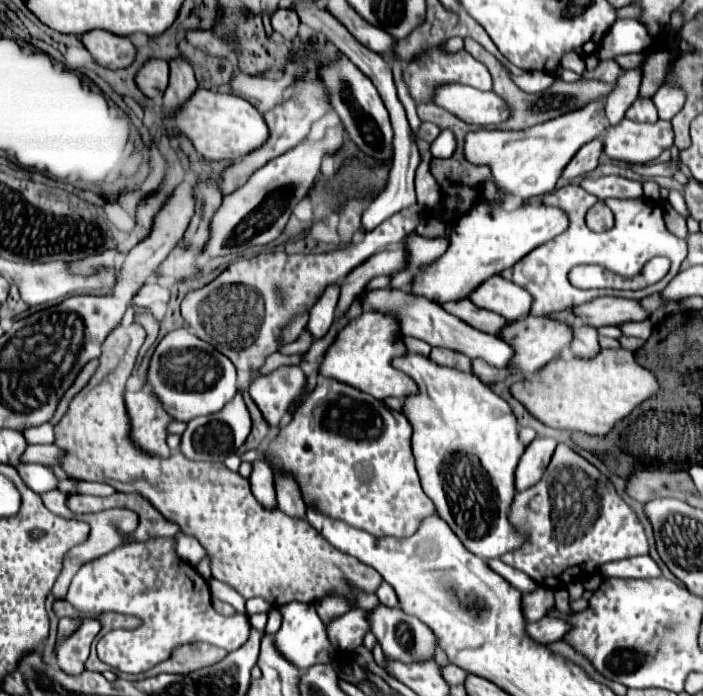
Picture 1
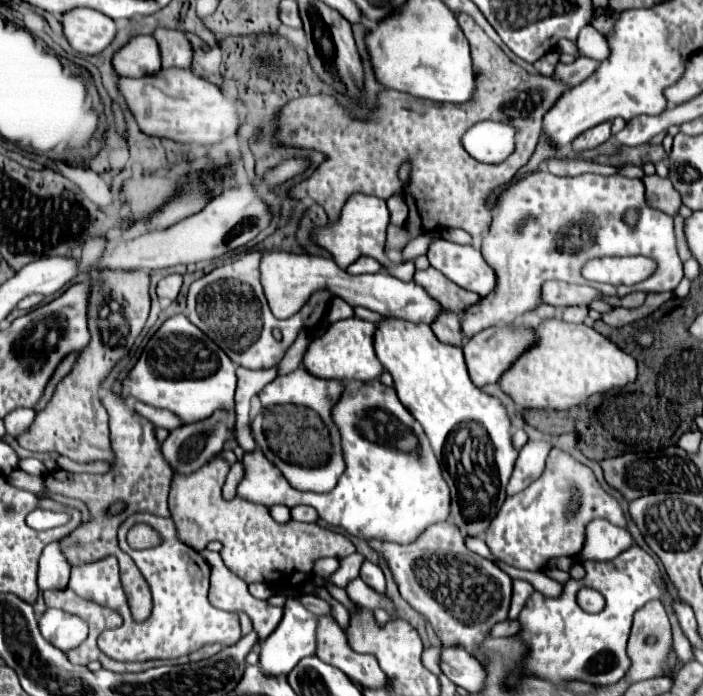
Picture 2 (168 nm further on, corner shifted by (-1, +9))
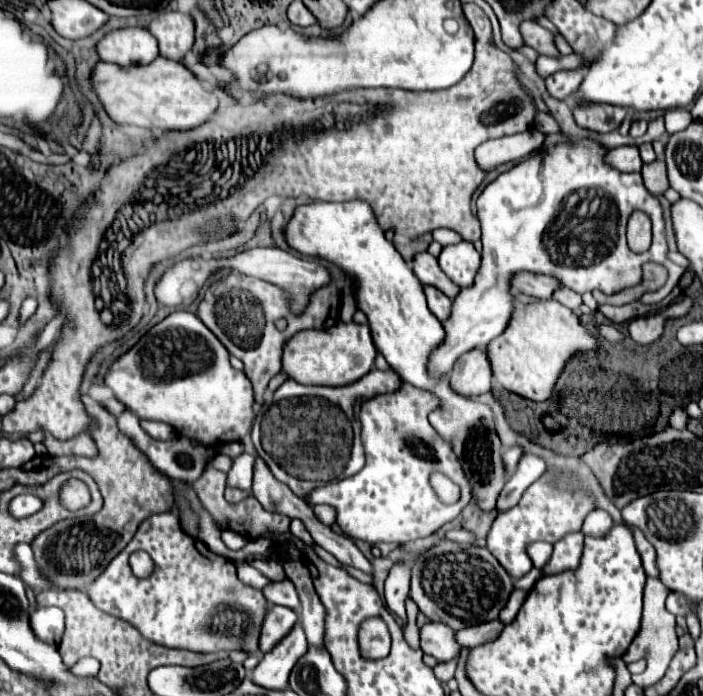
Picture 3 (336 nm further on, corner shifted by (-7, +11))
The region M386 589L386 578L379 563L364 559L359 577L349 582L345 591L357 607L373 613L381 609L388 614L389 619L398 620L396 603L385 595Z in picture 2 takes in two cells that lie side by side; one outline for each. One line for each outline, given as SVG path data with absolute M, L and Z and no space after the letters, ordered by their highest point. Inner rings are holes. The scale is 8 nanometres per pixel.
M364 559L359 577L364 581L364 583L368 584L370 588L376 590L376 592L379 592L380 594L386 593L387 582L384 571L382 571L379 563L375 564L374 562L370 562L369 560Z
M356 577L352 582L349 582L345 591L357 607L362 607L373 613L381 609L388 614L389 619L398 620L396 603L388 598L388 595L380 594L373 588L370 588L360 577Z

